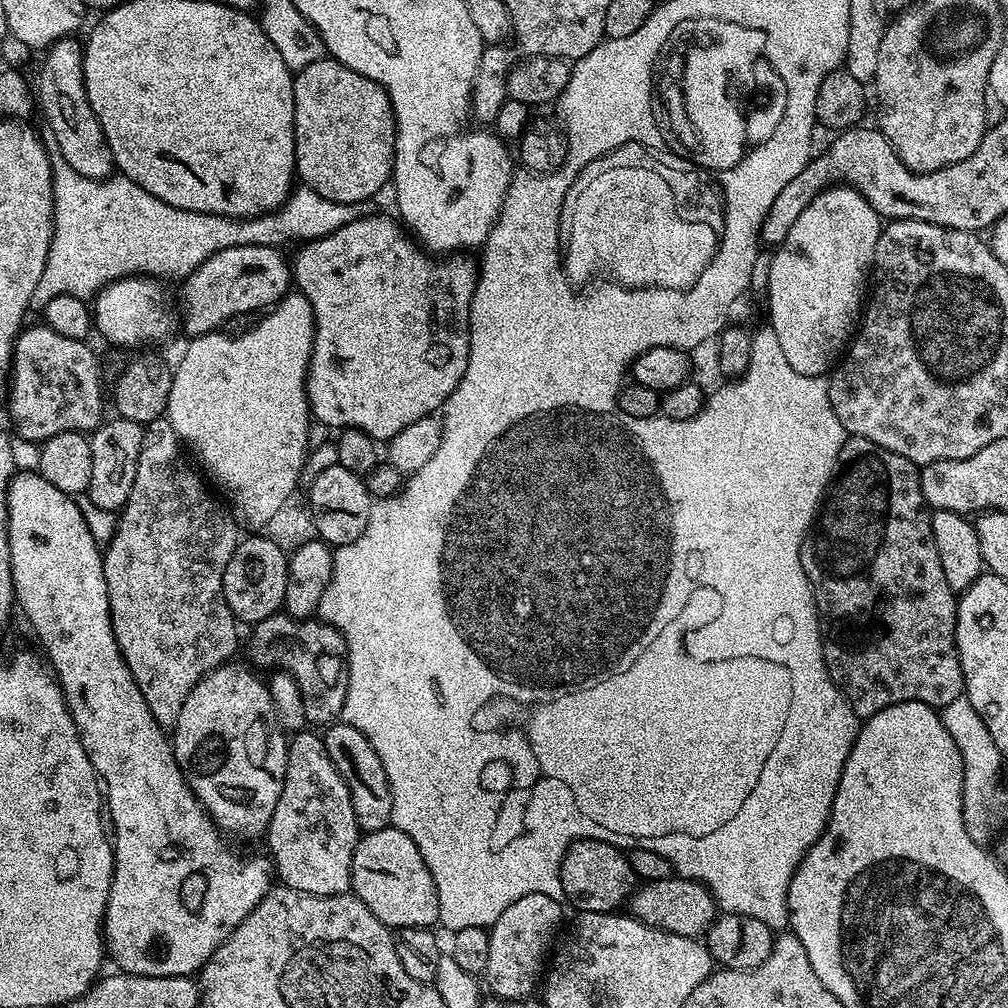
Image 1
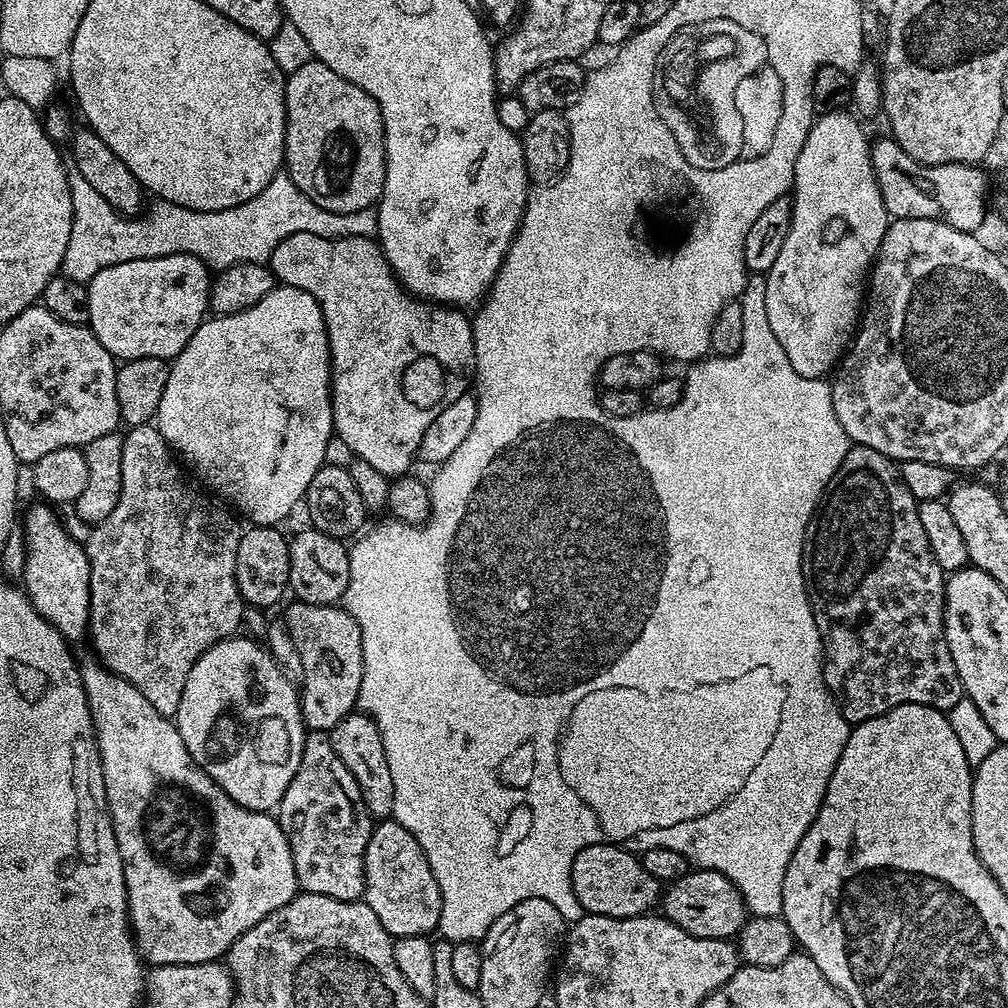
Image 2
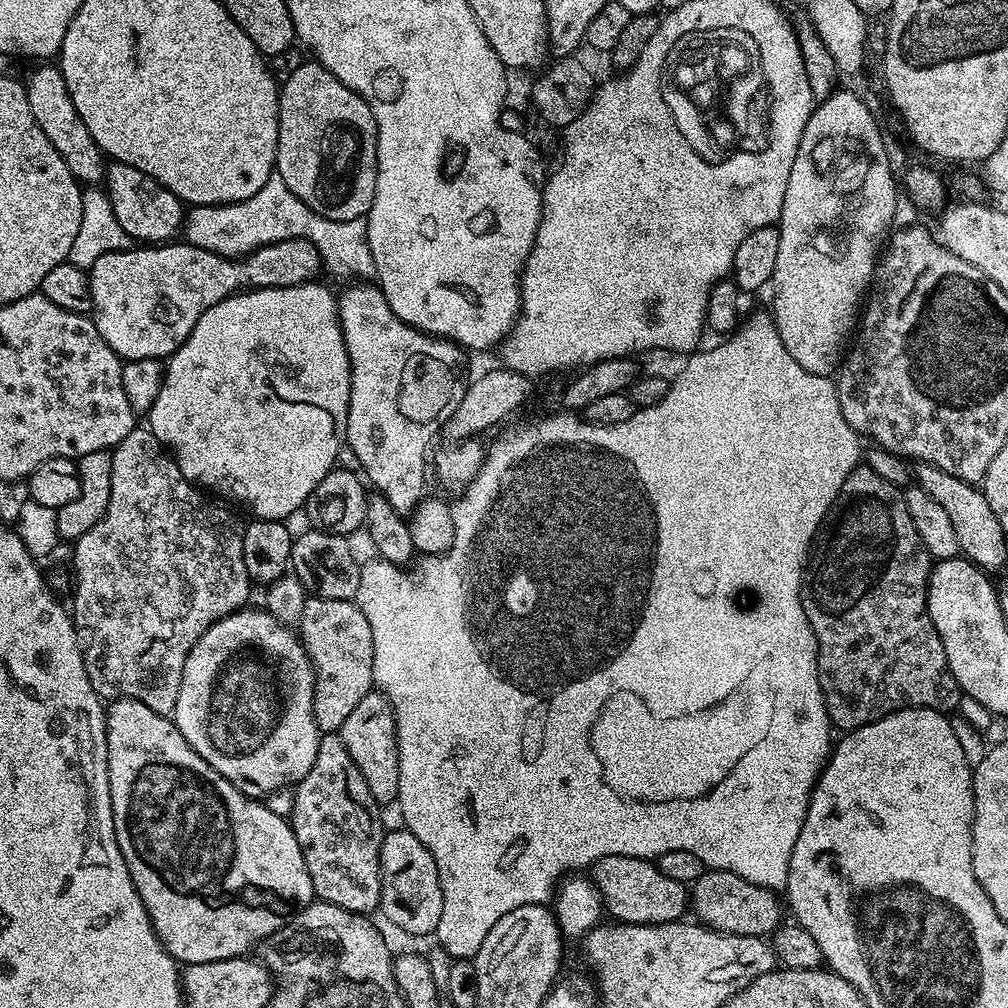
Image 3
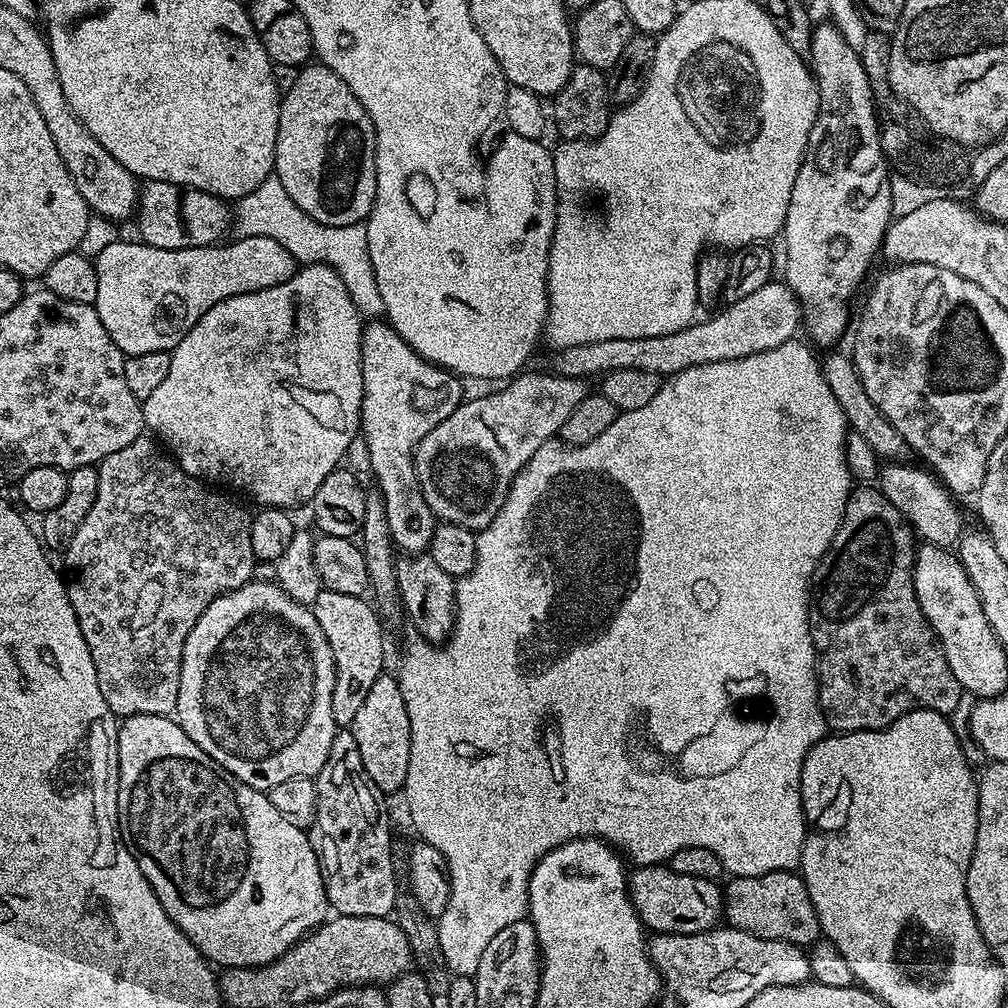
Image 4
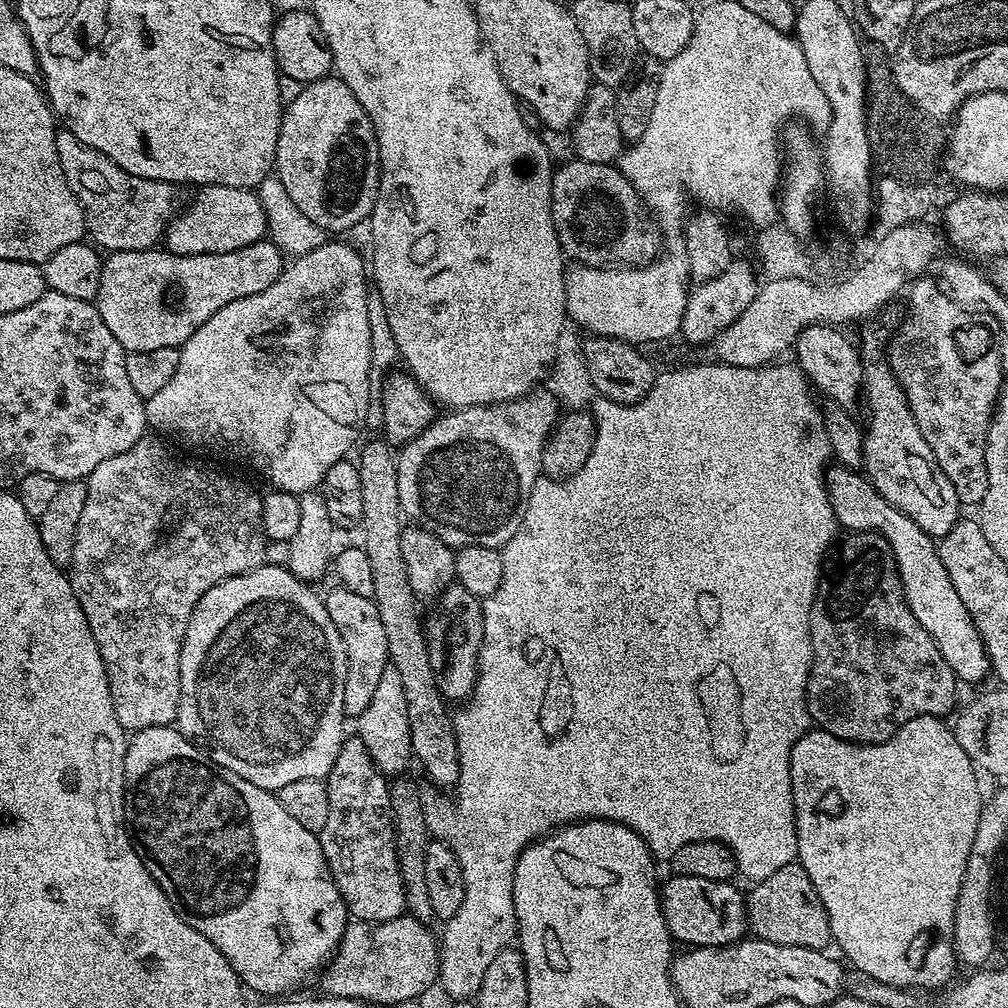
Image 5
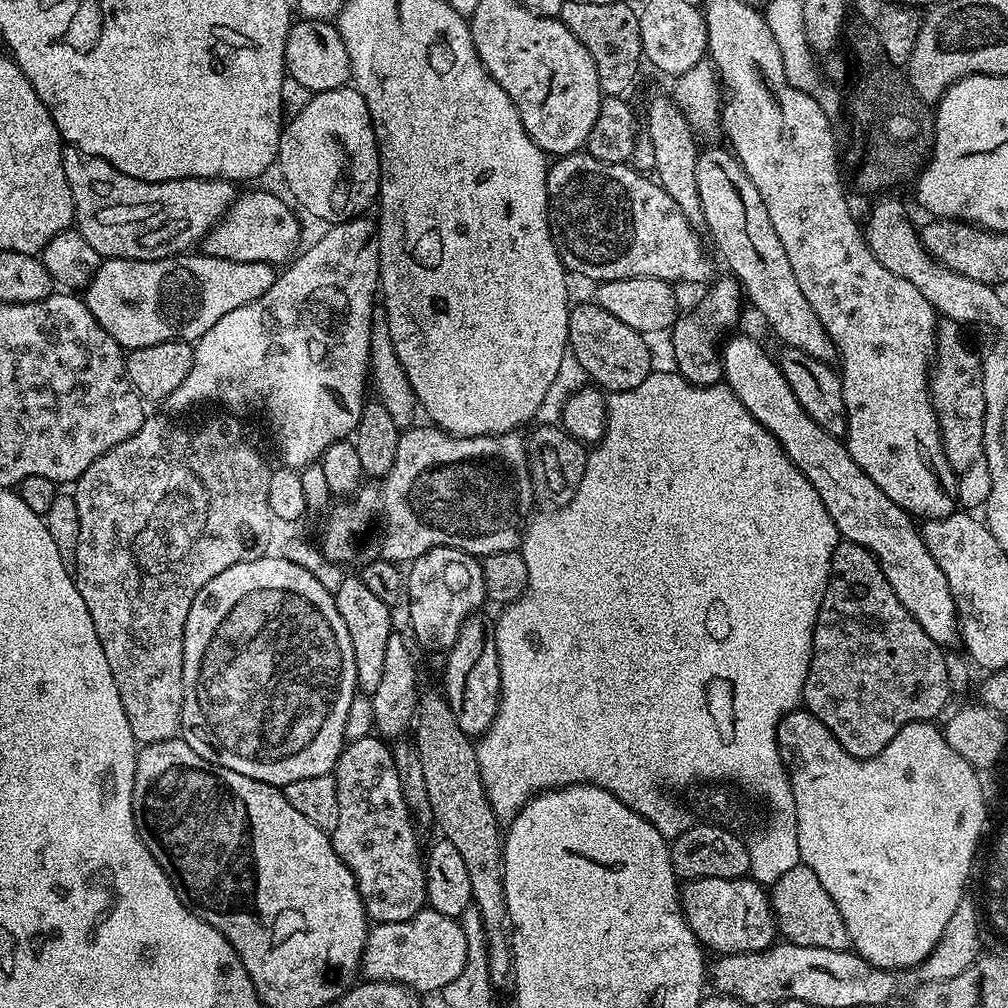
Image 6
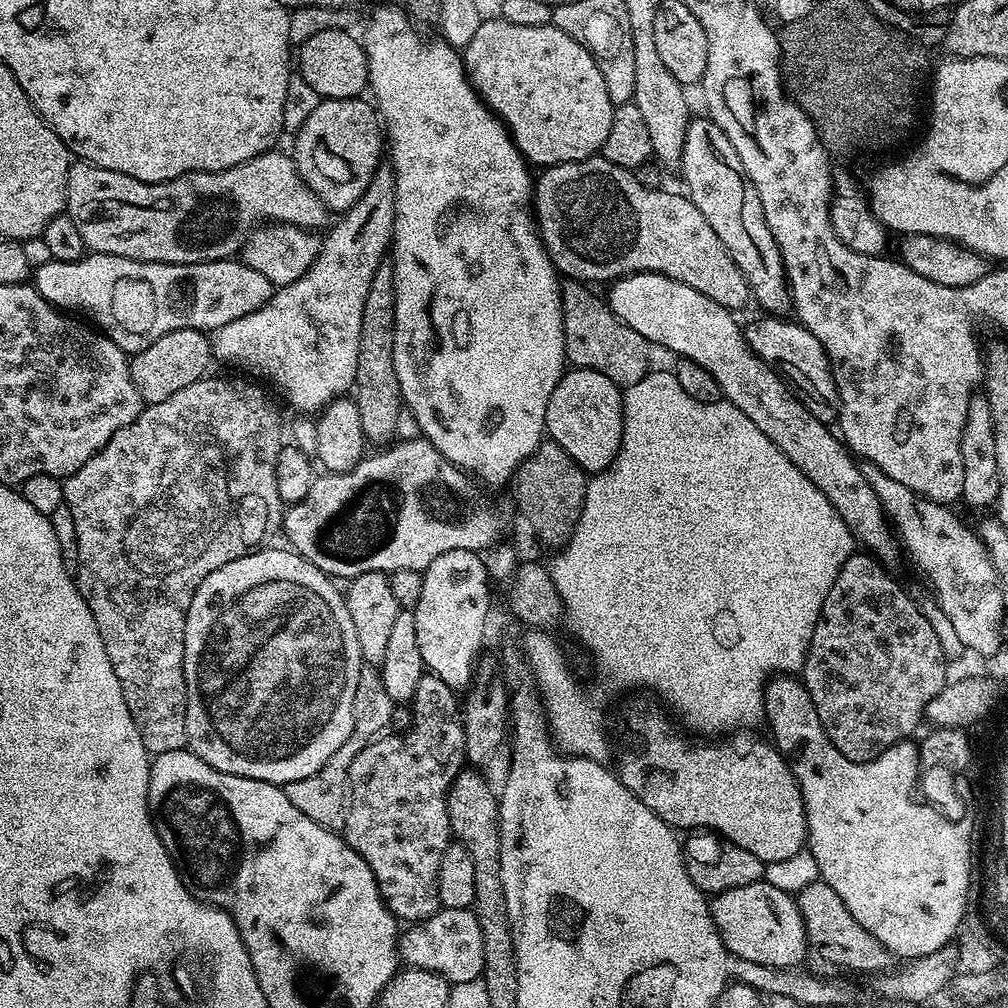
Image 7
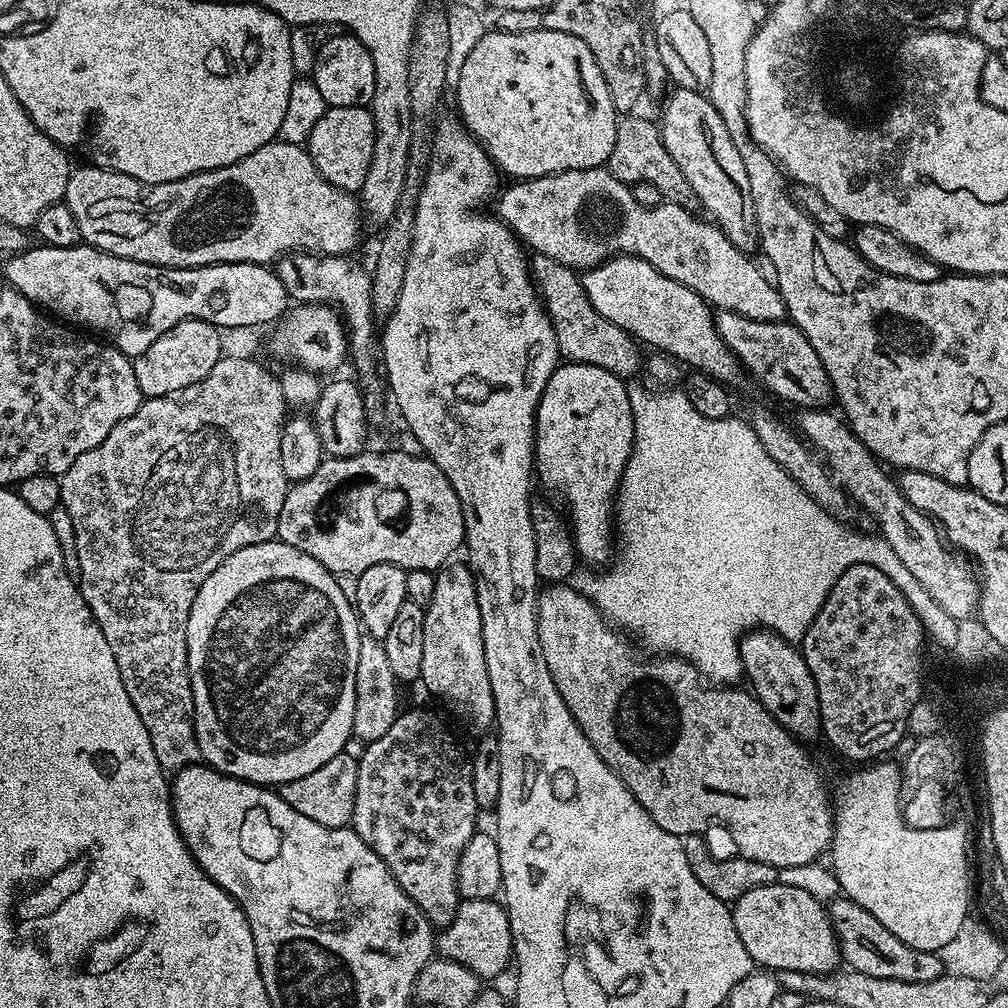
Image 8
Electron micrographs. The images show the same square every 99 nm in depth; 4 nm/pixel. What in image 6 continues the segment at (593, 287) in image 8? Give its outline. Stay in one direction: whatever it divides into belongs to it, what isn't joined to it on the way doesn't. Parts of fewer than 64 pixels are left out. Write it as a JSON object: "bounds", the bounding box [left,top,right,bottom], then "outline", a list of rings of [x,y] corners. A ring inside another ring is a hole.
{"bounds":[722,336,958,646],"outline":[[[736,336],[728,345],[725,343],[722,348],[724,357],[724,378],[723,383],[750,410],[750,414],[769,432],[781,446],[784,453],[794,462],[794,466],[808,479],[810,486],[818,490],[818,498],[822,498],[822,506],[826,506],[826,514],[836,523],[836,530],[841,537],[850,542],[854,542],[863,548],[869,548],[876,555],[876,561],[882,566],[882,574],[886,574],[886,582],[890,582],[890,590],[898,594],[898,602],[906,606],[906,610],[930,634],[930,638],[938,645],[949,646],[957,643],[958,640],[958,617],[956,614],[956,603],[950,594],[950,582],[946,582],[946,574],[942,574],[942,566],[934,562],[934,554],[926,550],[923,531],[918,527],[917,521],[903,508],[899,508],[870,478],[860,469],[858,462],[848,452],[847,443],[839,436],[826,434],[802,410],[798,398],[794,398],[794,390],[790,390],[790,382],[782,374],[779,363],[771,356],[758,341],[752,336]]]}

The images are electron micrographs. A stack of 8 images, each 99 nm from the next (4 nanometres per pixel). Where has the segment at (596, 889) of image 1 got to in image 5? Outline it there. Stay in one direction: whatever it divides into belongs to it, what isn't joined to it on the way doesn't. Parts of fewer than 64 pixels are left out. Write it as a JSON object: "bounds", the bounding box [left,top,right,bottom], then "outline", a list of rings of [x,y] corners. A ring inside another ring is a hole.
{"bounds":[660,875,748,948],"outline":[[[669,875],[669,880],[663,881],[660,888],[660,905],[666,918],[666,926],[670,930],[673,941],[684,943],[693,948],[720,947],[723,944],[733,944],[745,939],[748,927],[748,906],[745,893],[735,888],[735,883],[714,878],[694,878],[693,876]]]}

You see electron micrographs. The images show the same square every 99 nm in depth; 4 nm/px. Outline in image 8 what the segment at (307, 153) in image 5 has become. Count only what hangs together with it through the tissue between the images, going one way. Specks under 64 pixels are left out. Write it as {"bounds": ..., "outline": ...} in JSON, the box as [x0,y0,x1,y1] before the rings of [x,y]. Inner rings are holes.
{"bounds":[306,107,376,193],"outline":[[[367,107],[328,108],[318,118],[318,126],[310,134],[306,145],[314,166],[326,182],[341,188],[343,192],[359,193],[366,182],[366,170],[372,165],[376,127],[371,111]]]}

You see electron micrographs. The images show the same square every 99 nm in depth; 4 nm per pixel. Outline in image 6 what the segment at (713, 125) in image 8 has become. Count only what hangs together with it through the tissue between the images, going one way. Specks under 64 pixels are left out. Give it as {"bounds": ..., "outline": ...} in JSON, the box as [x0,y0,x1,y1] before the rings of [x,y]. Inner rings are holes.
{"bounds":[696,147,837,364],"outline":[[[727,147],[708,148],[696,157],[696,177],[698,194],[702,198],[703,227],[708,228],[718,251],[728,263],[727,271],[735,276],[743,295],[760,311],[760,316],[772,327],[772,332],[781,340],[781,345],[802,350],[810,358],[821,360],[823,364],[832,364],[837,359],[836,347],[826,334],[818,314],[806,302],[794,270],[790,270],[790,258],[786,258],[786,249],[766,214],[766,206],[754,182],[740,165],[740,161]]]}

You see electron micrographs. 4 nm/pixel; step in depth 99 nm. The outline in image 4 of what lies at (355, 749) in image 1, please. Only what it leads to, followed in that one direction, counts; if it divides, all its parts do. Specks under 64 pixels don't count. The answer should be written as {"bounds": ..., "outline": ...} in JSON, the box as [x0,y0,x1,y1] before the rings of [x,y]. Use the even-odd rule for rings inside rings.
{"bounds":[350,675,410,794],"outline":[[[380,675],[374,686],[370,686],[370,694],[366,694],[350,726],[354,742],[358,742],[358,754],[362,754],[362,766],[366,766],[366,774],[370,774],[370,782],[385,794],[399,793],[403,789],[406,770],[410,767],[410,714],[406,714],[399,679],[388,675]]]}

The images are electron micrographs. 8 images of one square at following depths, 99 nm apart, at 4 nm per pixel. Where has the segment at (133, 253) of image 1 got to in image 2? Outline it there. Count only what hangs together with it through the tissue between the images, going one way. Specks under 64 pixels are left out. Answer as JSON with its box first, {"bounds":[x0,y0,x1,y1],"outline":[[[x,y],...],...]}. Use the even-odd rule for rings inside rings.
{"bounds":[62,170,378,282],"outline":[[[284,170],[277,172],[269,186],[262,193],[254,194],[250,202],[230,206],[221,212],[203,212],[156,202],[152,209],[149,207],[143,214],[131,218],[116,212],[82,174],[69,171],[68,181],[74,222],[62,272],[85,282],[106,266],[118,266],[118,262],[134,262],[138,258],[162,258],[166,254],[190,254],[212,270],[223,270],[235,264],[265,265],[278,243],[292,234],[310,233],[337,240],[339,237],[375,237],[378,228],[374,206],[356,210],[354,214],[325,210],[307,198]]]}

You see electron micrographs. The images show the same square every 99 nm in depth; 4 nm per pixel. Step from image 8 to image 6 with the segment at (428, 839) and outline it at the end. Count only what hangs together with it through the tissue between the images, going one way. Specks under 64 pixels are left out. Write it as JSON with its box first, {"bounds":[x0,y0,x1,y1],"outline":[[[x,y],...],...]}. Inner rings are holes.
{"bounds":[330,734,428,924],"outline":[[[376,734],[371,736],[356,736],[355,738],[349,739],[347,743],[345,743],[344,749],[340,751],[340,758],[336,761],[334,769],[336,785],[338,786],[338,826],[334,826],[334,830],[330,833],[330,839],[334,846],[334,850],[338,854],[338,858],[342,858],[342,862],[346,862],[346,866],[350,870],[350,874],[354,874],[356,885],[358,886],[358,894],[362,898],[364,909],[366,910],[369,921],[377,924],[406,922],[410,918],[414,918],[414,914],[421,912],[428,902],[422,848],[420,852],[420,844],[416,841],[416,832],[412,829],[412,820],[408,817],[408,804],[404,801],[404,784],[400,781],[400,772],[396,769],[396,760],[392,757],[391,750],[383,743],[387,744],[379,735]]]}

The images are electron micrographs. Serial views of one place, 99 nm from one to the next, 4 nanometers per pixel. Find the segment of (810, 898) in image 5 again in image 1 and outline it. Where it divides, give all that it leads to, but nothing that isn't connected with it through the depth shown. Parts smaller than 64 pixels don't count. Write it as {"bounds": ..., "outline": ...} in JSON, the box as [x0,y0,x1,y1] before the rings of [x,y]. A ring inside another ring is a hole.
{"bounds":[630,874,718,937],"outline":[[[675,874],[658,882],[641,883],[630,897],[631,904],[630,914],[636,920],[651,928],[679,936],[703,937],[709,926],[718,919],[718,905],[711,890],[705,884]]]}

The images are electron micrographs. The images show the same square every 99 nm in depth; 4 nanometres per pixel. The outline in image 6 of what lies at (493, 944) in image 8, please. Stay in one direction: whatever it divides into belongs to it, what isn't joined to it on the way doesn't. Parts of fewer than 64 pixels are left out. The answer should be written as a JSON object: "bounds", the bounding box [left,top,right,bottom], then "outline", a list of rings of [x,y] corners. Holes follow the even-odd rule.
{"bounds":[362,907,466,994],"outline":[[[425,907],[414,918],[406,922],[389,924],[373,923],[368,929],[364,943],[362,976],[364,980],[389,980],[405,984],[418,994],[439,993],[466,966],[466,934],[460,920],[455,916],[438,914],[433,908]]]}

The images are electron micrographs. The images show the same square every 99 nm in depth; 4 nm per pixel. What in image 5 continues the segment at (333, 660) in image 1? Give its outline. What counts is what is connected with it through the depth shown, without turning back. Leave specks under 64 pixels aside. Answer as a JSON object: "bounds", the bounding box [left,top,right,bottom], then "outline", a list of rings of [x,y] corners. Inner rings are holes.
{"bounds":[322,586,388,718],"outline":[[[335,586],[322,599],[326,606],[326,614],[330,614],[330,622],[338,626],[338,634],[342,634],[342,642],[346,646],[346,662],[348,673],[342,686],[342,706],[344,715],[355,718],[370,706],[374,690],[382,678],[382,670],[388,665],[386,650],[386,630],[382,626],[382,618],[378,618],[378,606],[372,598],[362,598],[362,594],[354,594],[354,590],[346,590],[343,586]]]}

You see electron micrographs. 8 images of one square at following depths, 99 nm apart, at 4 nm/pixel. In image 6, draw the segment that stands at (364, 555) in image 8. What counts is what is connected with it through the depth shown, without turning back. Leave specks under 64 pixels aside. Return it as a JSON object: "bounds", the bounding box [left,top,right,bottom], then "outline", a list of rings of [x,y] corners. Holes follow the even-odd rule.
{"bounds":[318,426,534,565],"outline":[[[413,426],[401,431],[400,441],[398,442],[398,454],[394,458],[390,470],[382,477],[379,483],[365,483],[360,491],[355,493],[351,498],[331,505],[330,511],[323,517],[323,519],[325,518],[324,533],[321,534],[320,540],[318,540],[320,552],[326,559],[330,559],[338,565],[343,565],[345,563],[344,560],[354,559],[356,556],[356,544],[352,539],[355,536],[362,535],[367,530],[372,516],[380,523],[380,528],[384,531],[384,545],[381,546],[380,552],[378,552],[379,559],[381,560],[390,560],[393,562],[405,560],[405,562],[411,562],[417,560],[422,554],[426,554],[430,548],[460,548],[464,552],[469,552],[471,556],[483,558],[495,552],[515,552],[521,547],[524,530],[528,527],[530,517],[533,515],[532,504],[534,505],[532,479],[530,478],[530,470],[528,469],[528,445],[525,437],[519,431],[503,432],[501,436],[451,436],[448,432],[442,431],[441,428],[435,426],[427,427],[420,428],[420,426]]]}

